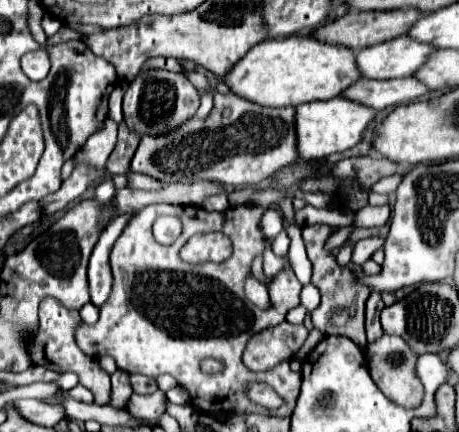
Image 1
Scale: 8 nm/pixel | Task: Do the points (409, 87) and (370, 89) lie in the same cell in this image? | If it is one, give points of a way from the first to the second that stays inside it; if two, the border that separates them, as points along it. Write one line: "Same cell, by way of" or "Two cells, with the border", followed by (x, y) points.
Same cell, by way of (390, 96)

